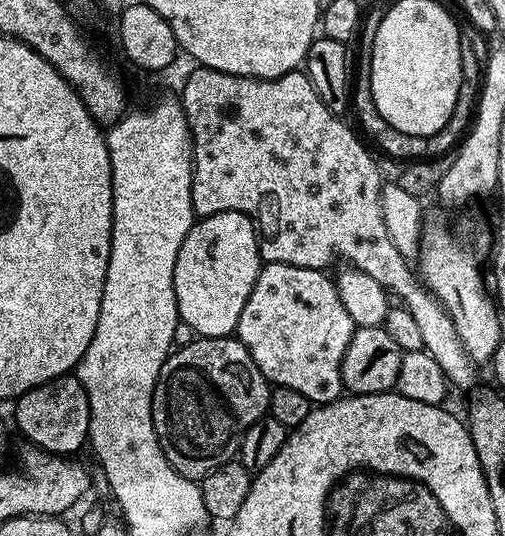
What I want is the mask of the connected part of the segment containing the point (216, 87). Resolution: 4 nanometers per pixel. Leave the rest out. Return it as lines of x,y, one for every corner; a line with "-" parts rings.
195,67
195,72
186,80
186,85
182,88
182,96
180,95
180,103
182,109
186,111
186,121
190,123
190,138
192,141
192,163
194,166
194,177
192,178
192,206
194,207
195,217
201,218
211,216
212,214
220,214
221,212
242,212
245,216
250,217
254,221
257,231
260,233
260,251
263,261
267,264
291,264
292,266
300,266
301,268
321,268
329,269
329,264
333,262
334,256
343,256
345,263
352,268
364,270
364,274
369,274
372,278
376,278
376,282
380,282
380,286
384,286
387,293
391,297
399,296
401,307
407,308
412,314
412,318
416,321
416,326
420,330
420,338
424,348
436,360
447,381
451,385
463,384
464,387
470,388
478,380
479,365
468,354
468,350
464,346
464,342
460,338
460,334
456,334
456,326
452,322
452,318
447,314
446,308
436,299
421,279
416,275
415,269
408,265
407,257
400,254
400,250
396,250
396,246
392,242
392,238
388,234
388,226
384,222
384,210
382,209
382,190
384,187
384,179
382,180
382,172
378,169
376,161
370,157
371,149
358,141
359,133
349,128
342,121
341,115
330,111
328,105
320,98
320,94
314,89
314,85
310,83
309,76
305,71
295,70
286,76
281,76
275,80
255,80
252,76
233,76
227,72
217,72
211,68

